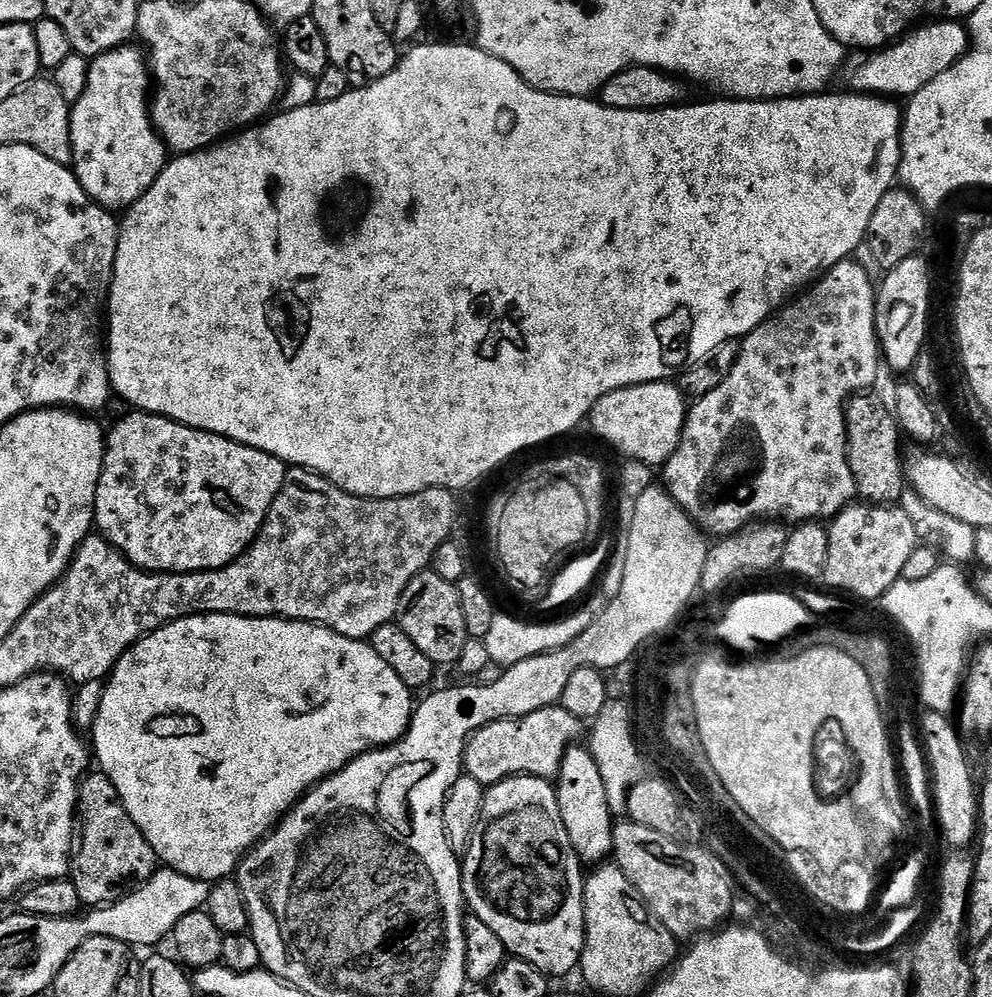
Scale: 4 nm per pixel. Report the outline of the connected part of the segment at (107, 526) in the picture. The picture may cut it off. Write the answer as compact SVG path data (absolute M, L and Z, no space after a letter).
M135 410L129 413L129 416L122 417L112 429L109 427L106 432L104 469L98 478L98 494L96 495L95 531L109 544L116 547L124 555L125 560L129 560L135 568L140 568L143 572L213 572L234 562L250 547L252 539L260 533L266 514L284 485L286 465L262 450L254 450L245 444L228 440L225 436L179 424L165 416L155 416L149 412Z

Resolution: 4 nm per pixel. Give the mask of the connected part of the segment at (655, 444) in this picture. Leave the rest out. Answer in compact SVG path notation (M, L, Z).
M672 382L658 384L639 384L622 390L614 390L606 394L592 408L590 425L612 448L617 448L622 457L628 460L637 460L651 466L663 466L674 454L678 442L682 438L684 419L688 417L689 405L679 387Z

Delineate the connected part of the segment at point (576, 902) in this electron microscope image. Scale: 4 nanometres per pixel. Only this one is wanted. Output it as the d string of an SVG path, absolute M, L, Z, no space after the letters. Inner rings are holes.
M513 776L485 791L476 833L462 856L467 907L502 940L515 959L524 960L549 978L575 973L584 953L585 877L580 876L580 868L582 861L572 849L566 826L562 826L556 789L549 781Z

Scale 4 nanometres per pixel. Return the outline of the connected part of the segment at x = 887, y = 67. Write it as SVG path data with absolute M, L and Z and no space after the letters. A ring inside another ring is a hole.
M954 20L928 22L879 50L861 55L864 57L857 64L847 65L843 76L845 82L852 87L849 89L856 94L910 98L934 82L938 74L946 74L946 70L958 63L969 48L968 30L963 23Z

